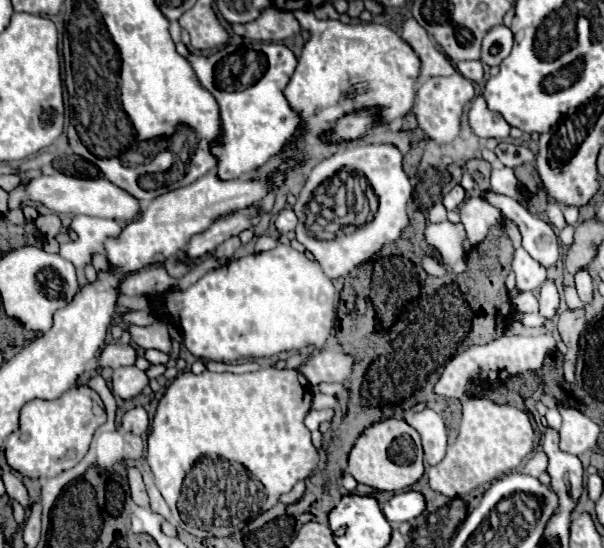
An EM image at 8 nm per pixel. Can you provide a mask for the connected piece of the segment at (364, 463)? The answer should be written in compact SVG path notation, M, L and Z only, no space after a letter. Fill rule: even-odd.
M384 420L380 424L374 424L372 428L366 428L360 438L356 440L350 456L348 456L348 472L356 478L356 482L360 484L368 484L376 490L382 490L382 492L402 492L406 488L410 488L412 484L416 484L424 474L423 464L423 448L421 444L421 438L414 430L410 428L404 420ZM402 436L410 436L415 444L415 457L407 464L397 464L390 458L388 450L390 450L390 444L396 440L396 438L402 438Z

